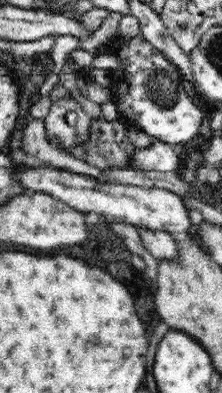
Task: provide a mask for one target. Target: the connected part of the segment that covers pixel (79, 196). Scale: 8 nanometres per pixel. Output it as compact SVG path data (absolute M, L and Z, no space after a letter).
M35 168L17 174L28 191L41 192L64 201L69 207L82 212L100 214L107 222L125 223L136 228L161 230L168 233L191 232L188 210L182 205L182 197L162 187L109 184L92 178L64 171L60 168Z

